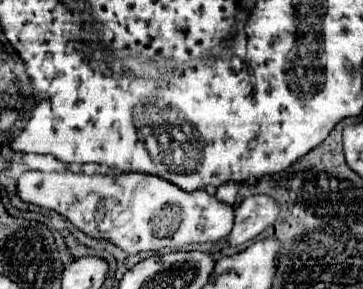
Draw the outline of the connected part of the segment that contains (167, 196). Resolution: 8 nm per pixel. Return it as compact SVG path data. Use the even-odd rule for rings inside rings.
M28 171L18 179L16 193L24 203L64 215L88 237L106 239L128 255L160 249L178 251L190 243L214 243L226 237L234 223L234 209L206 191L186 193L160 177L140 173L110 177Z

